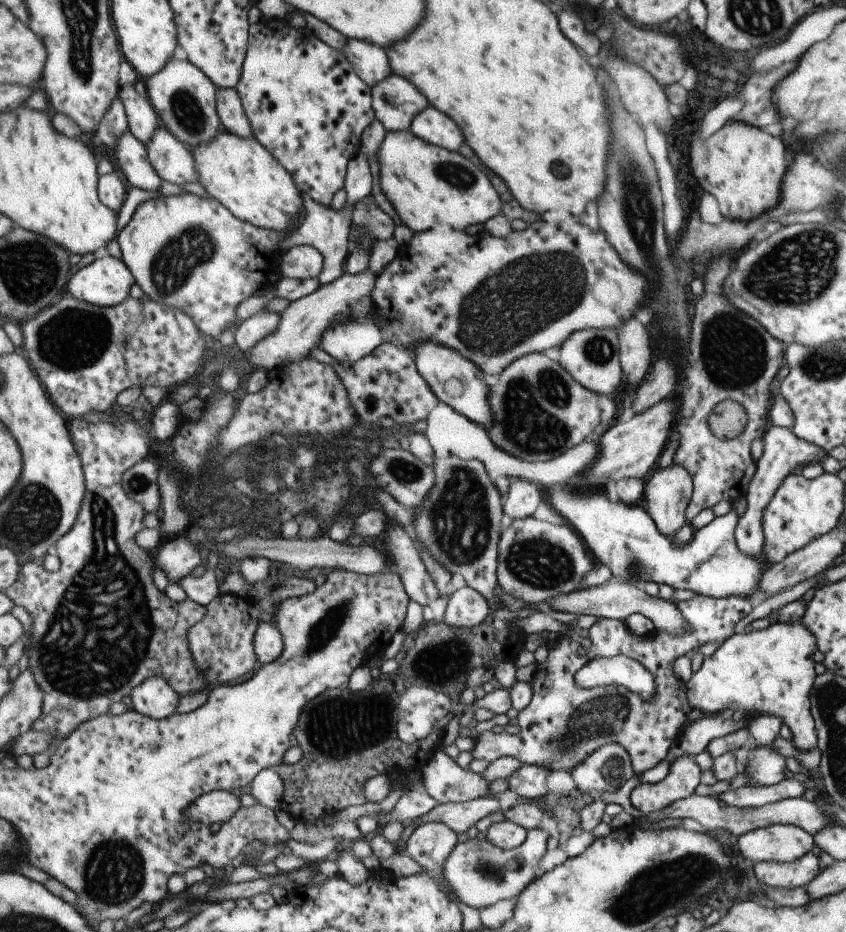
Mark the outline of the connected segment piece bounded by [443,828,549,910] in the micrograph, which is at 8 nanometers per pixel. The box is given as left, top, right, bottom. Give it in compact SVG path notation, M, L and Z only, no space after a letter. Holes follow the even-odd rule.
M531 828L525 832L525 840L511 849L495 848L493 844L484 840L467 839L465 842L457 843L447 856L445 864L447 868L443 870L443 880L449 886L459 886L459 880L467 880L465 876L479 876L477 880L485 880L487 884L487 898L485 904L475 904L471 908L480 909L481 906L497 904L499 900L507 900L517 896L529 882L535 879L535 868L541 859L548 857L545 844L549 838L546 830ZM475 866L475 870L473 870Z

